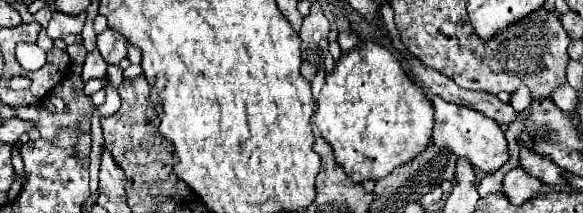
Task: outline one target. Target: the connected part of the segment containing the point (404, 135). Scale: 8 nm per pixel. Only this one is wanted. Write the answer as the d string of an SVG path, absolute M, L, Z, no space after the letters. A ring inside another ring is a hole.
M362 41L348 53L344 53L334 69L326 75L324 87L316 101L316 127L322 137L332 145L336 161L344 165L344 171L352 181L382 179L398 165L412 161L428 145L434 125L434 107L426 97L424 89L412 83L412 79L402 69L400 61L378 41Z

